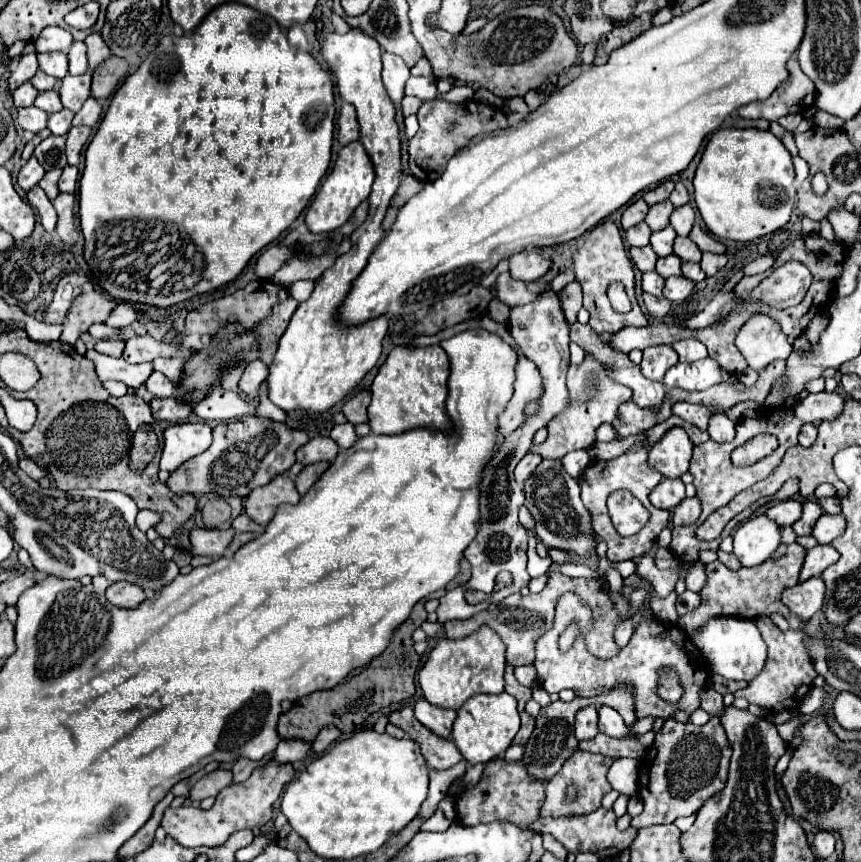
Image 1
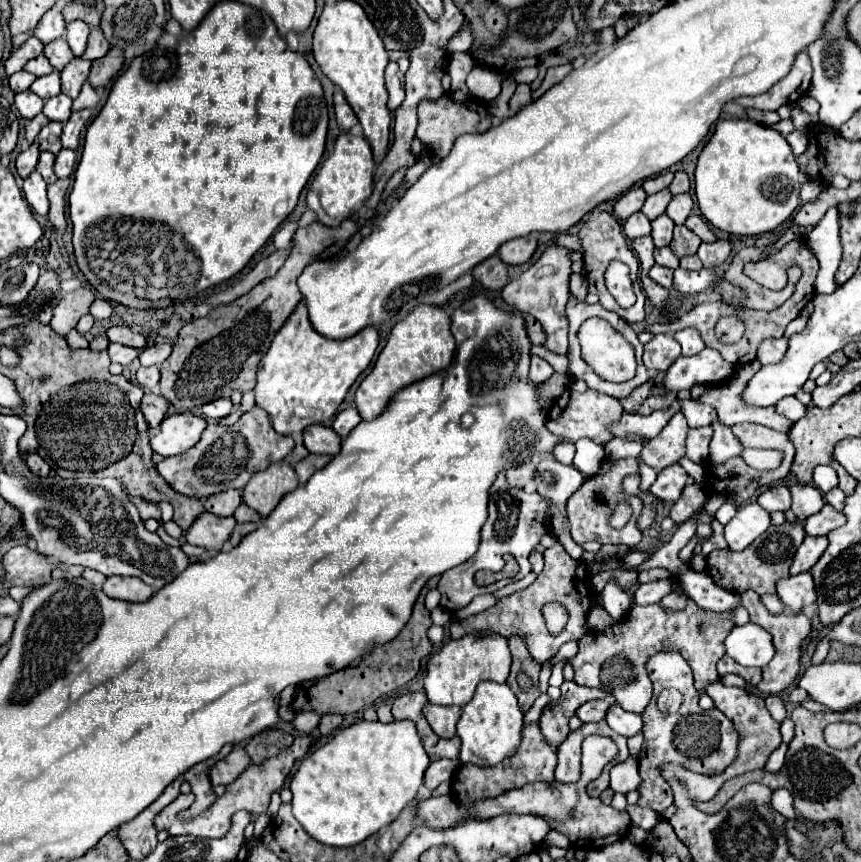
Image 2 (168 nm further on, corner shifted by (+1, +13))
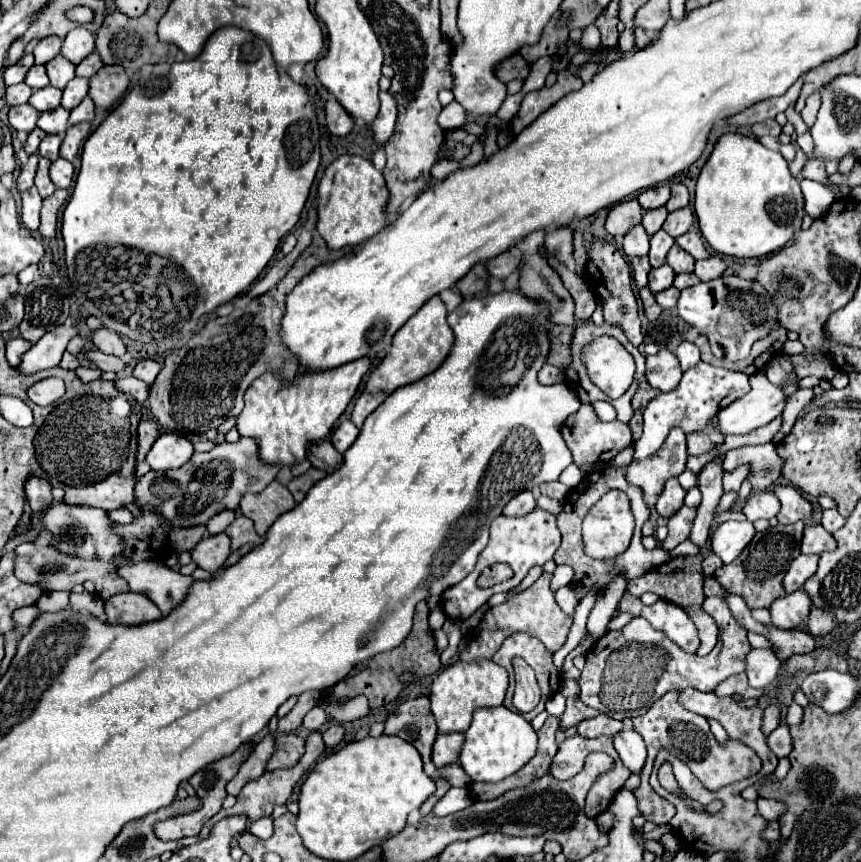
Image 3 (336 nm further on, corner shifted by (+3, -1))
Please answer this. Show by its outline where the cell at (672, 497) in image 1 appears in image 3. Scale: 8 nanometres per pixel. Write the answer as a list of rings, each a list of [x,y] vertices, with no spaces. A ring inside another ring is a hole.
[[[669,478],[663,492],[657,498],[657,512],[663,518],[671,518],[681,506],[683,506],[683,498],[685,498],[685,490],[681,488],[677,478]]]

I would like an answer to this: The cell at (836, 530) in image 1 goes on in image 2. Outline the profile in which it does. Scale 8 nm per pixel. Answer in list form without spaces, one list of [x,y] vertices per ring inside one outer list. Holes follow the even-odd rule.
[[[825,504],[817,514],[809,516],[805,520],[805,532],[809,536],[827,536],[831,530],[845,524],[845,516],[837,510],[833,510],[829,504]]]

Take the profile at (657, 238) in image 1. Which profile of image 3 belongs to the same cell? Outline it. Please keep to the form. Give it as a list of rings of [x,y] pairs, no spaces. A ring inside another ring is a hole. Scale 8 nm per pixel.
[[[659,230],[657,234],[653,234],[653,236],[651,236],[649,262],[651,262],[651,266],[653,266],[653,268],[657,268],[657,266],[665,264],[667,252],[669,252],[669,248],[671,248],[673,244],[675,244],[675,240],[673,240],[667,232],[663,232],[663,230]]]

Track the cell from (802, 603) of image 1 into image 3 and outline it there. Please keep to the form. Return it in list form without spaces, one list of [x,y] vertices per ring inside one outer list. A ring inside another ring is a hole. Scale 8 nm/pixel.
[[[797,590],[793,594],[787,594],[775,600],[769,610],[771,610],[773,626],[791,630],[791,628],[797,628],[809,616],[811,598],[807,596],[805,590]]]

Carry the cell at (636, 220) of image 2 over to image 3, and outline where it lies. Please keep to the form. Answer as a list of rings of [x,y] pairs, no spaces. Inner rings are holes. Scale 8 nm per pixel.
[[[641,224],[631,228],[625,238],[623,238],[623,252],[633,258],[633,256],[645,256],[649,252],[649,236]]]

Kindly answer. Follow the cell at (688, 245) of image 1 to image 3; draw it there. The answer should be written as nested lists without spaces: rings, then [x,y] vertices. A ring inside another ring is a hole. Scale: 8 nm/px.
[[[673,244],[673,248],[667,254],[667,264],[679,274],[679,272],[693,272],[693,256],[687,254],[683,248],[679,248],[677,244]]]

